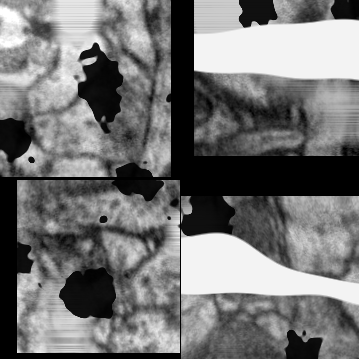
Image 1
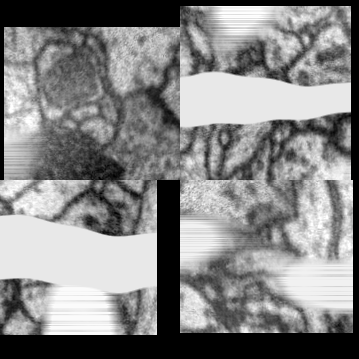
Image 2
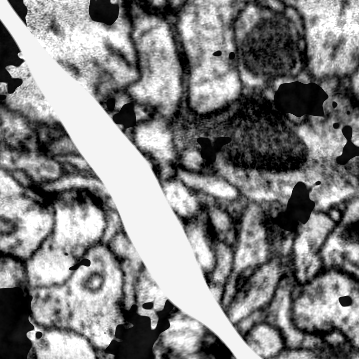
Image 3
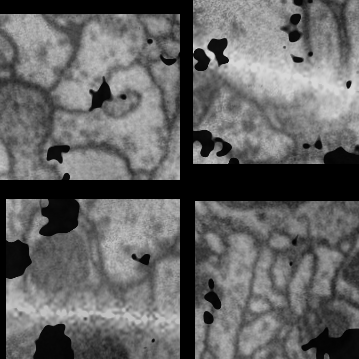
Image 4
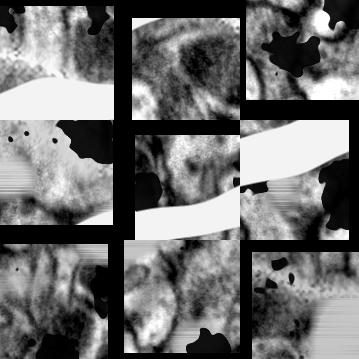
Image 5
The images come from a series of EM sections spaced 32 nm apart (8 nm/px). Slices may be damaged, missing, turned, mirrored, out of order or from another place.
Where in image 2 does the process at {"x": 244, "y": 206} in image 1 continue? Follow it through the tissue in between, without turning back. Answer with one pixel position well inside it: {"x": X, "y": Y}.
{"x": 69, "y": 79}

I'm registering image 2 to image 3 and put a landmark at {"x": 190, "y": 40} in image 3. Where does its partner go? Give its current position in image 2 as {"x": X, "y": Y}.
{"x": 344, "y": 185}

